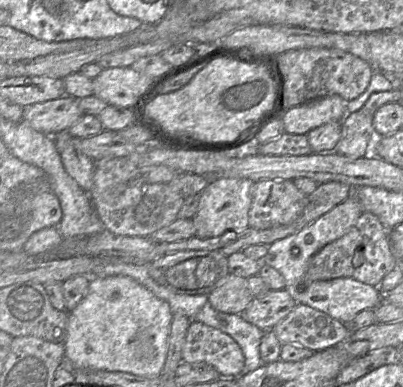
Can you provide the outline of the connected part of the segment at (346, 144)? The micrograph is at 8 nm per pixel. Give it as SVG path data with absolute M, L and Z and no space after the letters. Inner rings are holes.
M364 109L347 114L342 121L340 139L331 153L350 158L364 157L368 141L374 130L373 116L374 114L370 114Z

